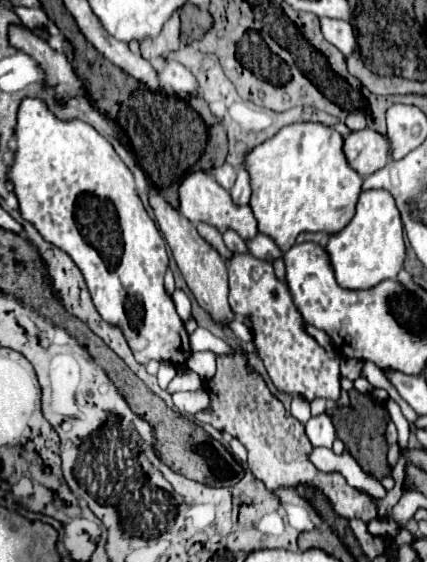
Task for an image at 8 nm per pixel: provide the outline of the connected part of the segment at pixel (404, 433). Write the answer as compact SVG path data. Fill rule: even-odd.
M392 399L385 404L385 408L390 415L390 419L394 422L398 429L398 444L401 450L408 448L408 440L411 434L409 422L402 415L399 405Z

